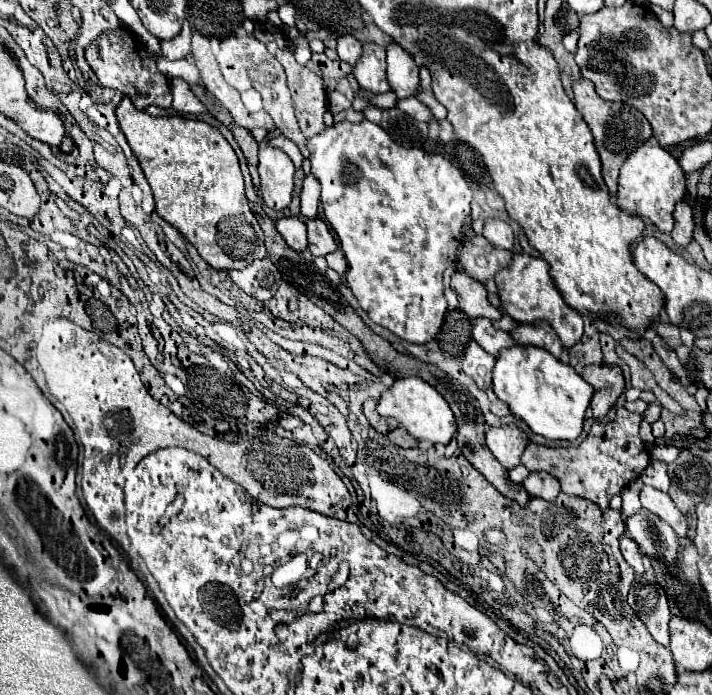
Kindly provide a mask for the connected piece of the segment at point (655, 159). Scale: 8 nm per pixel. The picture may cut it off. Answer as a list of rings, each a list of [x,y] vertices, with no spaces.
[[[648,138],[644,144],[640,144],[634,152],[628,154],[620,168],[620,180],[618,180],[618,206],[636,216],[650,218],[658,230],[670,233],[672,230],[672,212],[676,200],[686,198],[686,178],[682,168],[678,166],[676,158],[672,158],[664,148],[660,148],[656,138]]]

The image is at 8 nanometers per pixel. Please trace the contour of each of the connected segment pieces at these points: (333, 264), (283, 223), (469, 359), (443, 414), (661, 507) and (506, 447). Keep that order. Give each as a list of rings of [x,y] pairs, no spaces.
[[[341,250],[328,254],[325,257],[328,266],[338,272],[340,276],[343,276],[347,269],[347,260],[344,253]]]
[[[298,216],[282,218],[276,222],[276,228],[292,250],[304,252],[308,248],[308,234],[306,234],[306,224],[302,218]]]
[[[474,340],[468,344],[464,358],[462,358],[462,368],[464,372],[478,384],[478,388],[486,390],[490,388],[490,380],[492,380],[492,366],[494,366],[496,358],[488,356]]]
[[[396,378],[392,388],[382,392],[382,398],[376,406],[378,414],[384,418],[396,418],[410,436],[416,440],[428,440],[432,444],[448,444],[456,434],[456,420],[448,402],[420,378]]]
[[[642,486],[642,490],[640,490],[640,502],[642,502],[642,506],[646,510],[656,512],[656,516],[660,516],[662,520],[666,520],[680,538],[688,536],[688,524],[686,524],[684,516],[678,512],[678,508],[672,504],[672,500],[670,500],[668,494],[658,492],[658,490],[650,488],[650,486]]]
[[[500,426],[500,428],[490,428],[486,432],[486,446],[506,470],[520,464],[520,456],[526,444],[528,436],[518,426]]]

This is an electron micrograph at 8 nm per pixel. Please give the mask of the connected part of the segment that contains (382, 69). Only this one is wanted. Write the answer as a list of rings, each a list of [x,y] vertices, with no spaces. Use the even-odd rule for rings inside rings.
[[[362,42],[366,44],[366,50],[358,58],[358,62],[352,68],[354,78],[358,80],[360,88],[374,92],[374,94],[384,94],[390,92],[390,84],[386,78],[386,52],[382,46],[374,42]]]

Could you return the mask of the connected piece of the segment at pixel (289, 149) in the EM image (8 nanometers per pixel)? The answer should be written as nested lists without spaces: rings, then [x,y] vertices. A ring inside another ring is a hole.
[[[279,136],[277,138],[273,138],[272,140],[270,140],[269,144],[271,146],[282,149],[285,153],[289,155],[289,157],[295,164],[295,167],[297,169],[301,168],[304,158],[298,146],[296,146],[294,142],[288,140],[287,138],[284,138],[284,136]]]

